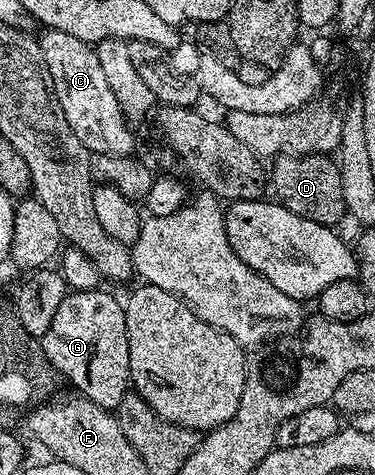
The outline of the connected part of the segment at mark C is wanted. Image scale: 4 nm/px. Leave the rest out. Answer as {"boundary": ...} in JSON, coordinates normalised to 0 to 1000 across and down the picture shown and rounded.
{"boundary":[[[125,61],[107,69],[99,84],[120,116],[120,141],[131,141],[147,198],[163,217],[163,234],[173,234],[184,267],[195,267],[195,284],[205,284],[248,326],[352,328],[363,320],[360,280],[339,265],[344,248],[312,217],[301,183],[291,183],[269,124],[259,124],[251,101],[168,65]]]}

